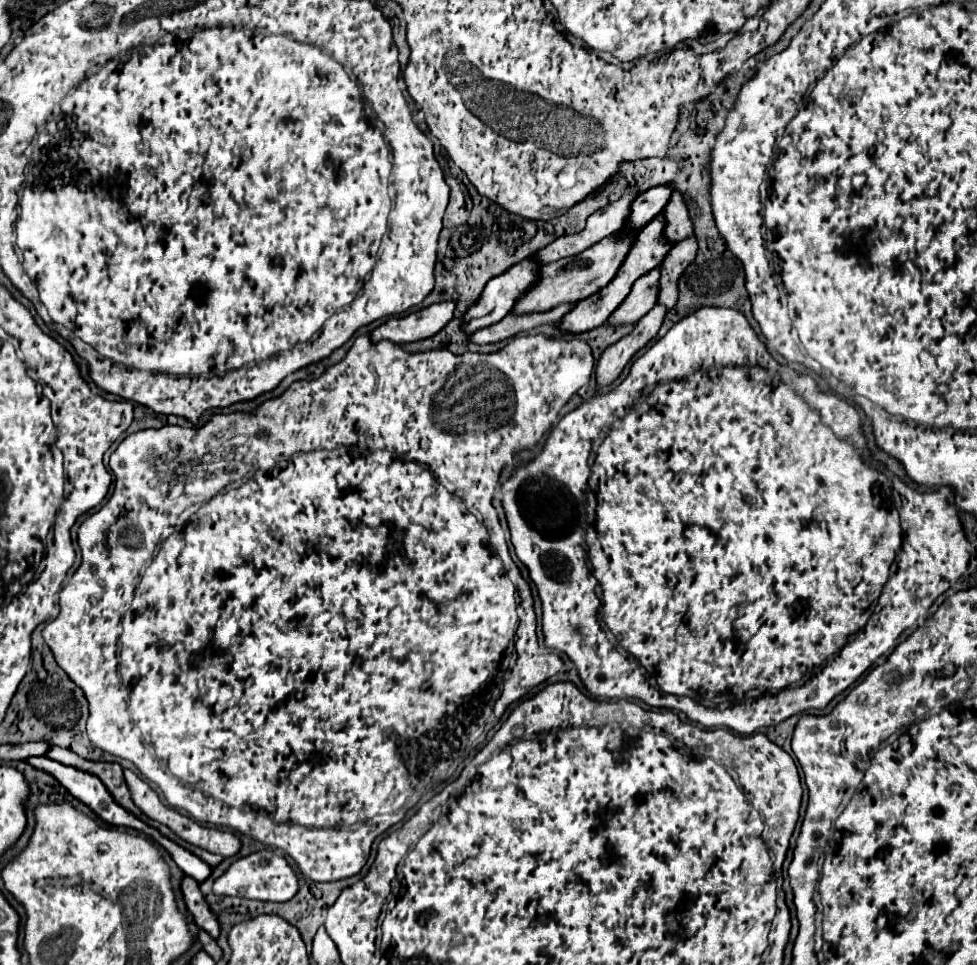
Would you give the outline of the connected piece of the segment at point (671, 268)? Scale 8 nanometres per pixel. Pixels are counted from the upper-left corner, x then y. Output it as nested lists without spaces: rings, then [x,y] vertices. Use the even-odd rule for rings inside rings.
[[[695,238],[681,240],[671,246],[665,260],[659,264],[661,272],[661,292],[657,304],[671,310],[677,302],[677,280],[683,274],[683,270],[693,262],[693,256],[697,254],[697,242]]]

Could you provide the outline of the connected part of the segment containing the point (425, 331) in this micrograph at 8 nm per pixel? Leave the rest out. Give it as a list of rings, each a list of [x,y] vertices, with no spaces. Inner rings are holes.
[[[455,302],[431,304],[429,308],[413,312],[409,316],[387,320],[379,328],[375,328],[369,334],[369,338],[373,342],[389,340],[389,342],[395,342],[395,344],[423,340],[423,338],[437,334],[453,318],[453,310],[455,310]]]

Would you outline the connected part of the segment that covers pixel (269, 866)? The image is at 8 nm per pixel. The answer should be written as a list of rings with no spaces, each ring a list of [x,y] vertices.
[[[259,850],[249,856],[239,858],[233,862],[215,882],[213,892],[223,896],[241,896],[241,898],[255,898],[255,900],[269,900],[269,902],[287,902],[297,892],[297,876],[293,868],[285,862],[283,854],[275,850]]]

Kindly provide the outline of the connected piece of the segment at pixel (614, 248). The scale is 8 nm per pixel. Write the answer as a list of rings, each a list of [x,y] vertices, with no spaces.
[[[635,234],[609,236],[577,256],[569,256],[569,258],[561,258],[551,264],[543,264],[537,284],[533,284],[533,288],[529,288],[529,292],[525,292],[525,296],[521,296],[521,300],[517,300],[517,304],[513,306],[513,314],[547,312],[559,304],[575,304],[579,300],[585,300],[585,298],[597,294],[617,274],[617,268],[625,260],[633,240],[635,240]]]

